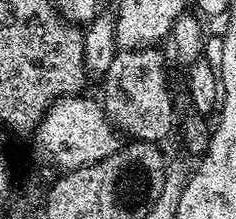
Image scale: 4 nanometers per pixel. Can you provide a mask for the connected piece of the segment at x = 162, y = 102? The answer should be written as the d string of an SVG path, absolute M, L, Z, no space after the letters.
M153 46L115 51L112 66L108 66L101 81L102 92L106 95L106 115L113 120L115 128L125 135L127 132L130 135L127 137L134 140L162 142L162 139L176 128L175 93L170 92L170 80L166 77L166 60L158 50Z

